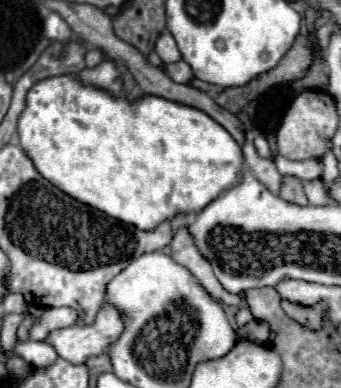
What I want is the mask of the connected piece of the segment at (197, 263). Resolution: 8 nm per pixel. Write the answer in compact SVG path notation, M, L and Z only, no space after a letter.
M181 228L171 242L171 258L185 266L195 278L197 282L211 294L215 296L219 302L227 304L227 306L239 306L241 298L235 294L229 294L227 290L223 290L223 286L215 280L215 274L211 272L211 264L207 264L207 260L203 260L203 256L199 254L199 250L195 248L191 236L187 236L187 228Z

